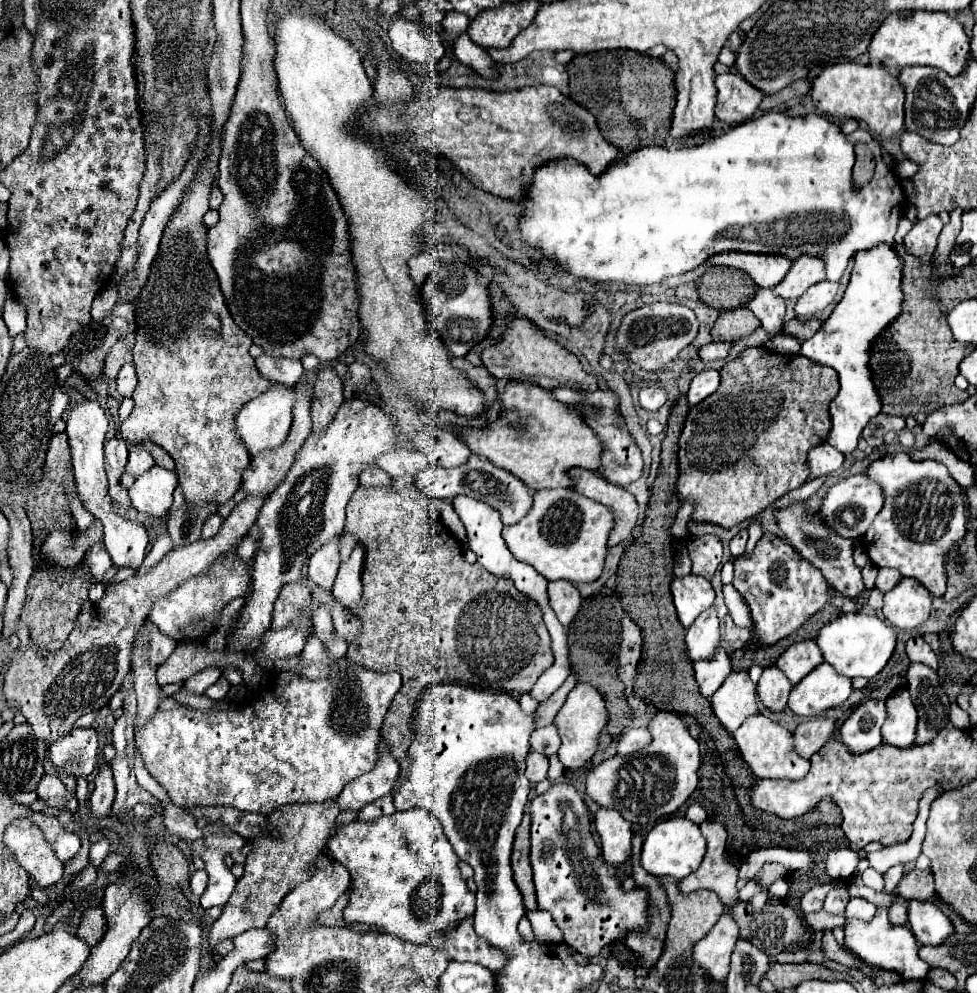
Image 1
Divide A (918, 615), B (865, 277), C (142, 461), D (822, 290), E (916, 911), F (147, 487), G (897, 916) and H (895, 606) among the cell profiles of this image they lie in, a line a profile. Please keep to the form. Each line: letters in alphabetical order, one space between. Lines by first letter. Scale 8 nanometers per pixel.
A H
B
C
D
E
F
G

